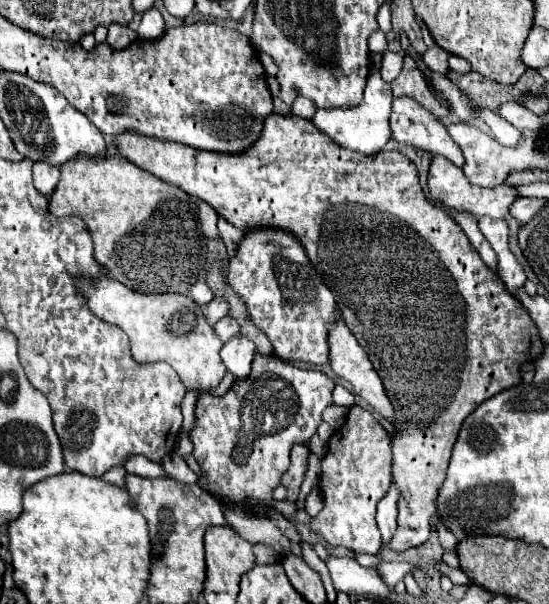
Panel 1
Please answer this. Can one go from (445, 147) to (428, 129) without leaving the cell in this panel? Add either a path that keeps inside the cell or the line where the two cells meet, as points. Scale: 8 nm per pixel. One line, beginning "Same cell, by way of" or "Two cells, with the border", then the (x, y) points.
Same cell, by way of (436, 138)

